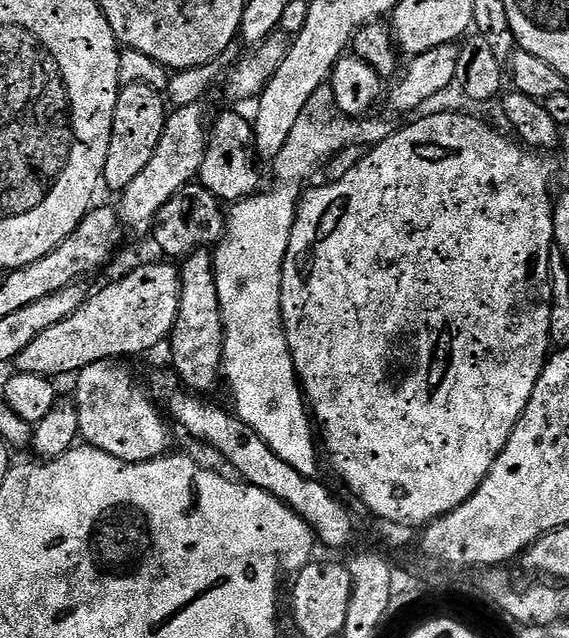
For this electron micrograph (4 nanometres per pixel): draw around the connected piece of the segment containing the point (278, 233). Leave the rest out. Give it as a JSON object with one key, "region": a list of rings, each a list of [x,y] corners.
{"region":[[[331,84],[324,85],[306,103],[306,111],[298,115],[286,147],[276,156],[276,182],[269,187],[268,193],[257,191],[243,201],[235,202],[227,214],[228,226],[224,228],[224,237],[215,246],[216,282],[218,283],[218,303],[222,307],[224,324],[224,368],[226,389],[233,393],[232,401],[237,417],[251,424],[254,431],[260,432],[267,445],[282,450],[288,459],[312,457],[318,453],[318,445],[312,442],[314,425],[306,408],[304,390],[300,388],[300,379],[296,376],[294,359],[290,355],[288,336],[284,334],[284,316],[282,315],[282,269],[286,253],[290,247],[290,233],[294,227],[300,199],[306,192],[308,180],[334,155],[340,155],[340,136],[346,132],[346,121],[338,112],[334,103]]]}

